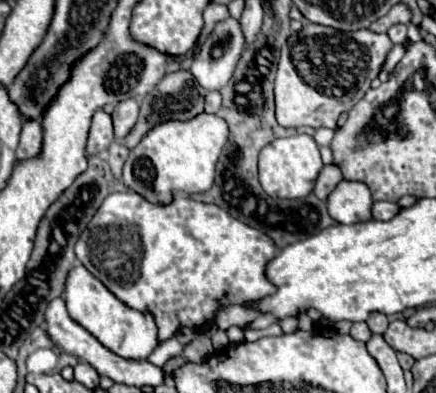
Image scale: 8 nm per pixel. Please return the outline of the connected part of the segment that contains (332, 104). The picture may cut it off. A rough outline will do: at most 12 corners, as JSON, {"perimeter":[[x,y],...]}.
{"perimeter":[[305,23],[281,51],[283,127],[337,127],[393,43]]}

